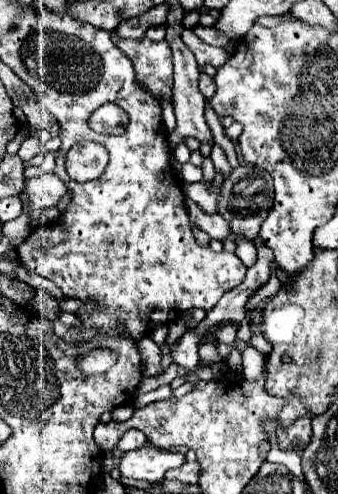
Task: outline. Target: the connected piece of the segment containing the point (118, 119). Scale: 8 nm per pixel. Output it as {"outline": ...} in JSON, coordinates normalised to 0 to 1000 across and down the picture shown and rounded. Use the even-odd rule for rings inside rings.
{"outline":[[[334,209],[299,213],[263,241],[263,257],[305,273],[358,273],[376,261],[382,237],[376,229]]]}

